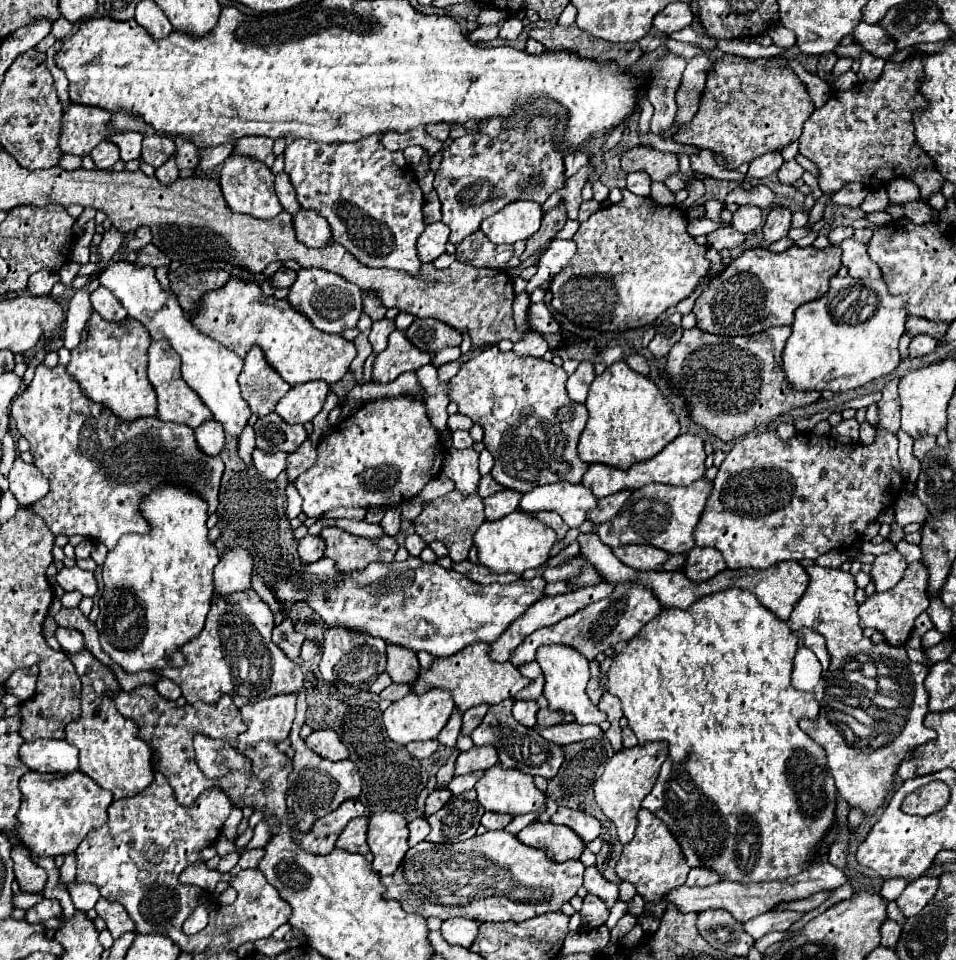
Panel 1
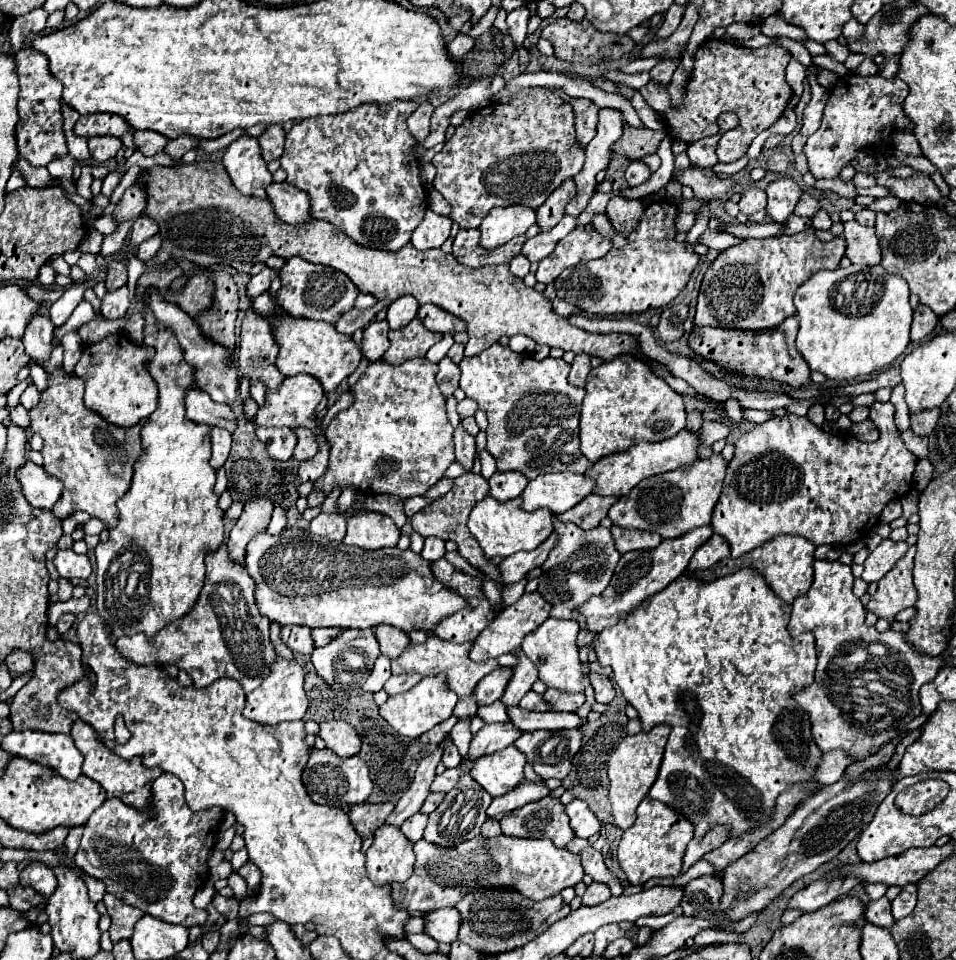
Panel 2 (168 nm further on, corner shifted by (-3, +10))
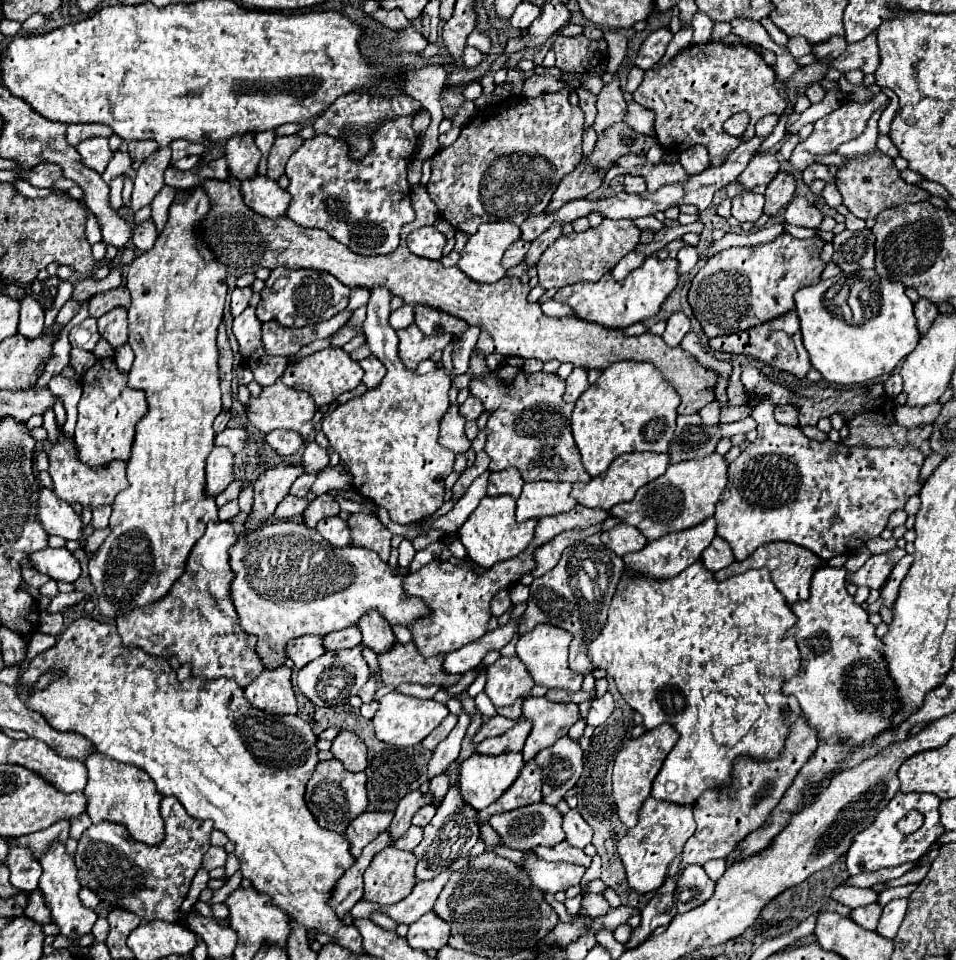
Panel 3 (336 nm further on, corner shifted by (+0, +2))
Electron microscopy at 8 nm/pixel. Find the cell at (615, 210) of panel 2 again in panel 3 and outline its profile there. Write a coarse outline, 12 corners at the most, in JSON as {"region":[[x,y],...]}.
{"region":[[602,220],[540,256],[540,284],[598,282],[636,248],[632,220]]}

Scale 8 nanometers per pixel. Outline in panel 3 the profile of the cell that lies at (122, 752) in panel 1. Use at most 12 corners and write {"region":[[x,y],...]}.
{"region":[[92,754],[84,796],[92,822],[164,840],[162,796],[130,764]]}

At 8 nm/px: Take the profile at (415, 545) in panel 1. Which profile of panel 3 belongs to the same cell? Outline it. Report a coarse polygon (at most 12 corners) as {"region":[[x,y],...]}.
{"region":[[408,540],[400,544],[398,566],[408,566],[416,554]]}

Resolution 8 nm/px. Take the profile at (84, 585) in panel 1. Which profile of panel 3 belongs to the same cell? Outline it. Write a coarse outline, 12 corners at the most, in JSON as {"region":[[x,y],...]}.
{"region":[[44,548],[30,564],[52,580],[74,582],[80,564],[66,548]]}

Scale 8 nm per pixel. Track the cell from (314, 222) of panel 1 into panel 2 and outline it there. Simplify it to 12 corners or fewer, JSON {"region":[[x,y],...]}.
{"region":[[287,182],[267,188],[283,222],[301,226],[313,220],[309,196]]}

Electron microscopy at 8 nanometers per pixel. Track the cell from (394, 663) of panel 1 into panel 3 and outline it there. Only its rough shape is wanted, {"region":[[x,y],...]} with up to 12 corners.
{"region":[[378,612],[362,616],[362,644],[376,654],[394,644],[390,624]]}

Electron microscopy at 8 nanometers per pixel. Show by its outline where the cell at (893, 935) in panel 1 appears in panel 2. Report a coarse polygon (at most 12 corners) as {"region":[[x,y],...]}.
{"region":[[879,898],[867,904],[865,918],[891,928],[891,902]]}

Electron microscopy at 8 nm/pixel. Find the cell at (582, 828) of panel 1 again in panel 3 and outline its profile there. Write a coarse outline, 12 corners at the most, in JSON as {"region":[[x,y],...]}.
{"region":[[578,810],[564,816],[566,842],[584,848],[592,840],[592,828]]}

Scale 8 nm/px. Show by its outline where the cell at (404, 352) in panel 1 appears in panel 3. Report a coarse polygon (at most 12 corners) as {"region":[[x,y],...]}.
{"region":[[416,324],[400,330],[400,360],[414,370],[442,350],[450,334],[426,336]]}

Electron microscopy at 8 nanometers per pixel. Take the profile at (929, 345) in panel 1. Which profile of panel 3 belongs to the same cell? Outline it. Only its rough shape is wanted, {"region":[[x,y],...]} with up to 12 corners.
{"region":[[918,298],[914,314],[924,334],[936,320],[938,308],[926,298]]}

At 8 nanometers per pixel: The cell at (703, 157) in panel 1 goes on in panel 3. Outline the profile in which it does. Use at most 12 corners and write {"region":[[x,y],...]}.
{"region":[[702,146],[684,150],[680,164],[688,174],[710,166],[708,150]]}

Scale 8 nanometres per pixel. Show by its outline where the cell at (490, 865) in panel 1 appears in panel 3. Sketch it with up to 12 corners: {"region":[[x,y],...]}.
{"region":[[526,854],[532,884],[556,894],[580,884],[586,868]]}

